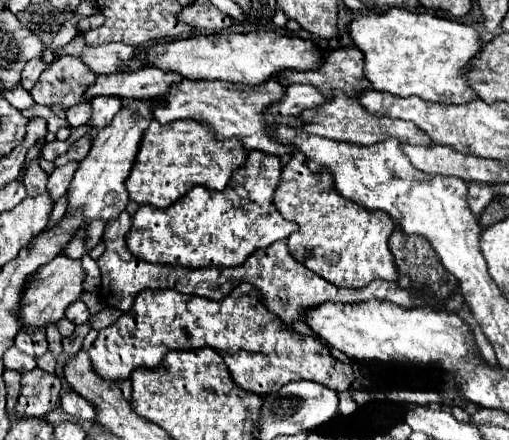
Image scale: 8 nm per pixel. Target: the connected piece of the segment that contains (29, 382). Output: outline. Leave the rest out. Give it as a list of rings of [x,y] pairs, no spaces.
[[[39,367],[23,373],[21,393],[17,399],[17,417],[43,417],[53,411],[61,397],[61,379]]]

